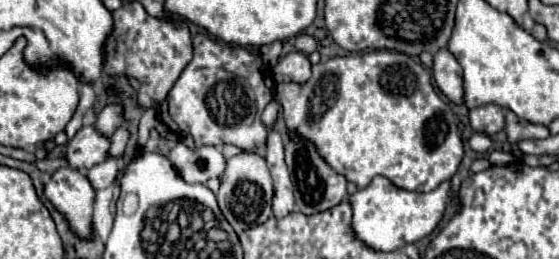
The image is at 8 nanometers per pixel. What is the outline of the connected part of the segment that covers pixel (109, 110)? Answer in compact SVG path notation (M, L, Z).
M106 105L100 113L98 113L98 119L94 123L96 131L104 137L110 137L120 125L124 123L124 117L122 117L122 107L120 105Z

